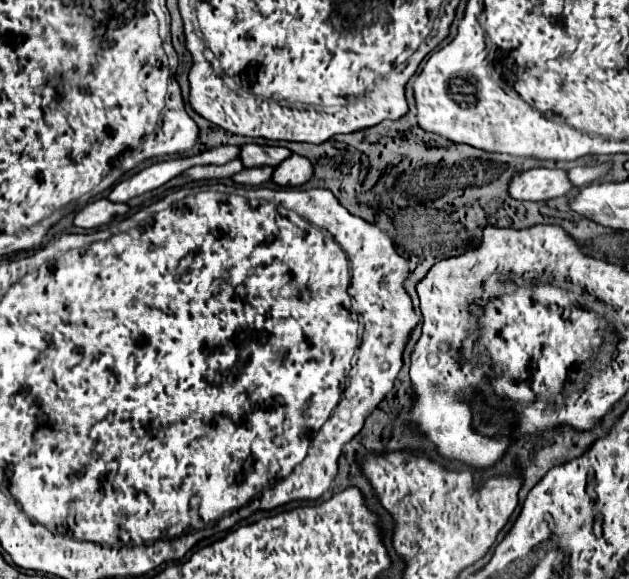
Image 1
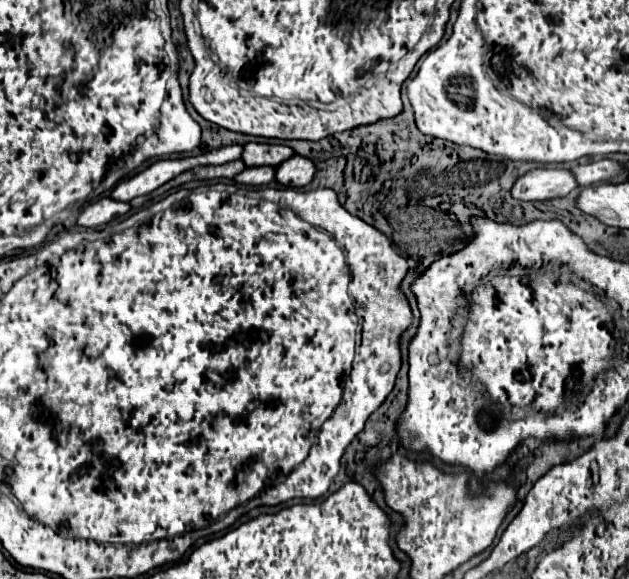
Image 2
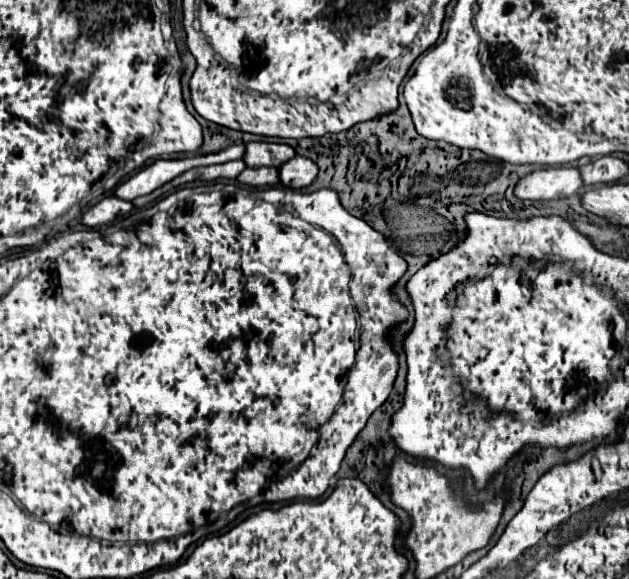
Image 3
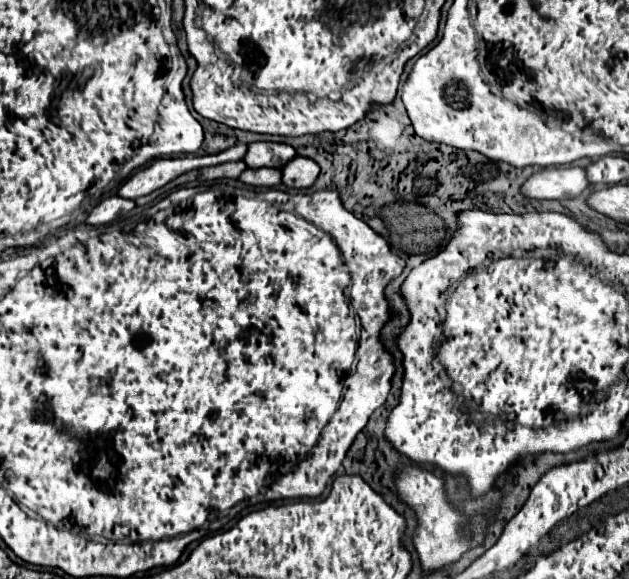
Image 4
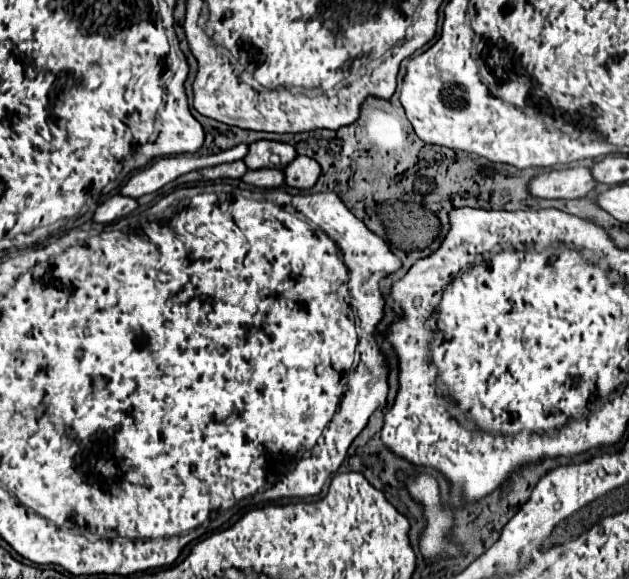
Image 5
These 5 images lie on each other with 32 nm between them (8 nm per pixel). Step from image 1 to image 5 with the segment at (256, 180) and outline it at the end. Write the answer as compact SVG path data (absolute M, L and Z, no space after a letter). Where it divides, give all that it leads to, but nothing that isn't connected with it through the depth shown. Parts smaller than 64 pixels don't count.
M276 168L248 170L246 176L242 176L242 182L258 186L258 188L280 188L284 186L284 172Z

